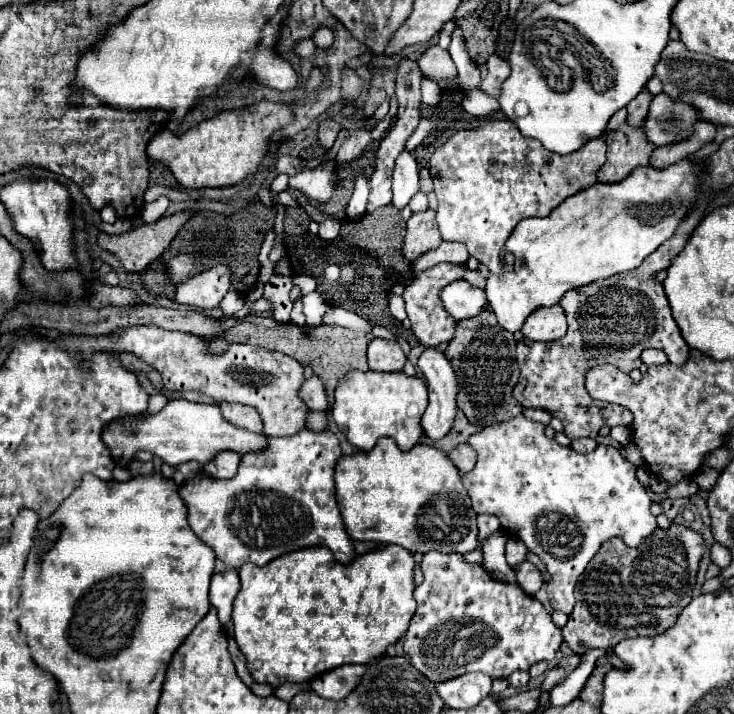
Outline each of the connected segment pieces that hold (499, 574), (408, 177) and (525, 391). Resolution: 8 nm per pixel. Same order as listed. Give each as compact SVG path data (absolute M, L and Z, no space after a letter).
M503 531L489 535L481 547L483 549L481 565L491 573L493 579L505 581L505 583L515 583L515 571L505 561L505 541L507 541L507 535Z
M403 151L395 161L393 171L393 205L397 209L403 209L417 191L419 191L419 165L413 153Z
M699 197L697 203L693 203L693 207L681 219L675 235L633 271L611 275L607 279L589 283L587 287L567 291L567 295L563 295L563 299L559 301L569 323L565 337L549 343L533 343L529 339L517 343L517 363L521 375L519 383L513 389L513 397L523 407L539 407L561 419L565 435L569 439L597 437L603 425L615 427L631 423L633 415L625 407L595 401L589 397L589 393L585 391L583 373L593 363L613 363L621 371L631 371L639 367L639 355L647 347L661 349L673 365L683 365L687 361L689 345L681 339L679 327L663 293L663 285L653 279L653 273L665 269L669 261L681 251L681 247L687 243L687 237L691 235L691 229L705 215L705 209L707 197Z

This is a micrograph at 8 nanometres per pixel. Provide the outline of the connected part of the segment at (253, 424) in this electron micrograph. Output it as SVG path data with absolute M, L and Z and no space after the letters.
M221 403L219 407L221 407L223 417L229 423L233 423L233 425L237 425L241 429L247 429L247 431L263 433L261 415L253 407L249 407L249 405L235 405L235 403Z

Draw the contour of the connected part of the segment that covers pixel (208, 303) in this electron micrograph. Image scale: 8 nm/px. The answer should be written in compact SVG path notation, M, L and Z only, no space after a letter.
M217 265L209 271L203 271L189 281L181 283L175 293L177 303L191 305L195 309L215 309L221 299L229 293L233 281L233 271L227 265Z

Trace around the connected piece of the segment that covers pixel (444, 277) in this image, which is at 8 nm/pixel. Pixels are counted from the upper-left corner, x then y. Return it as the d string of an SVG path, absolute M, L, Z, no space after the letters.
M439 263L435 267L431 267L429 271L423 273L415 273L413 279L405 285L405 309L407 309L407 317L411 321L411 329L415 333L415 337L419 339L419 343L423 343L425 347L437 347L441 343L451 341L453 337L453 329L455 329L455 319L449 317L443 311L441 299L439 299L439 287L449 285L451 281L463 277L463 267L461 265L453 265L453 263Z

